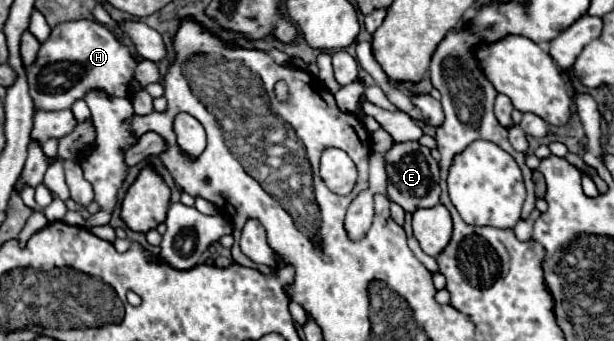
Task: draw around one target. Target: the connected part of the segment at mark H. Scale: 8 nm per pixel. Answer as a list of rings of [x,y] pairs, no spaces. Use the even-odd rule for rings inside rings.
[[[86,18],[62,22],[40,46],[38,60],[32,68],[32,100],[40,110],[66,110],[90,90],[102,90],[108,98],[132,98],[130,82],[134,70],[136,60],[132,48],[122,44],[104,24]]]

